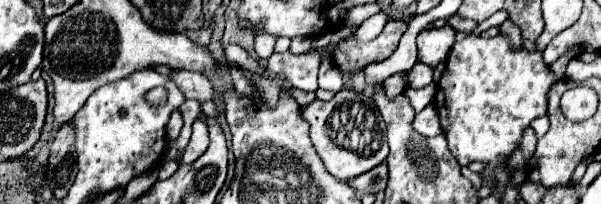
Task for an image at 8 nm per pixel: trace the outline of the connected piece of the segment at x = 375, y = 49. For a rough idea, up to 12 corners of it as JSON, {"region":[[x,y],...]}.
{"region":[[390,20],[370,42],[340,42],[340,70],[382,62],[394,54],[408,24]]}

